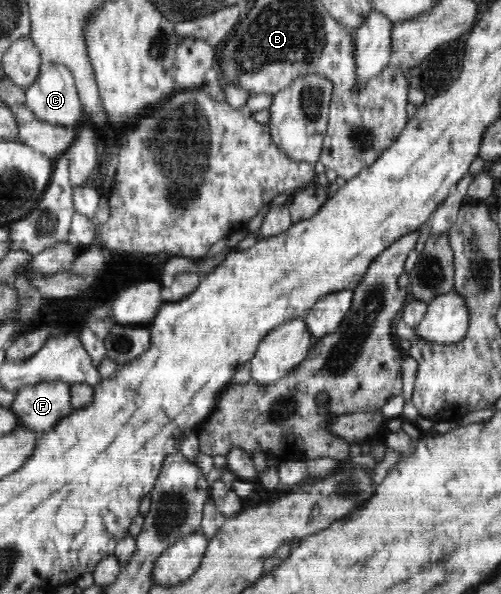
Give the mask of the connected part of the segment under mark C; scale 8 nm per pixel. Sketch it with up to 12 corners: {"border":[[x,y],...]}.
{"border":[[41,61],[24,104],[52,125],[79,126],[83,104],[71,70]]}

